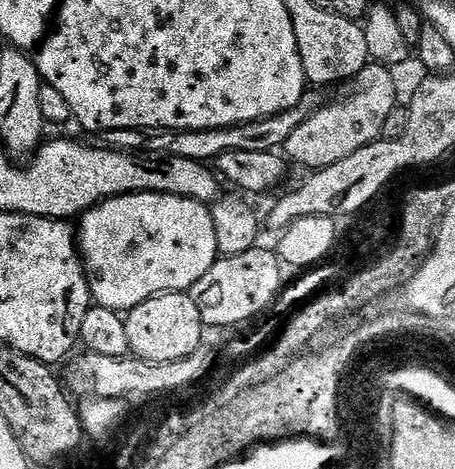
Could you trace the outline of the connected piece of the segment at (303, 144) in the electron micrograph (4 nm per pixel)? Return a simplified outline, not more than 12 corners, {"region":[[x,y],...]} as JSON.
{"region":[[369,62],[345,100],[316,108],[282,147],[334,166],[381,139],[398,106],[391,67]]}

